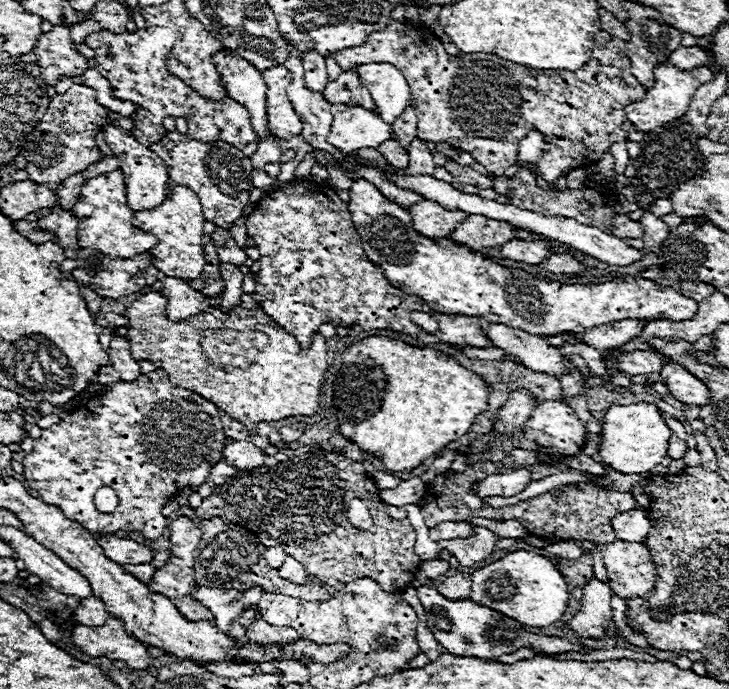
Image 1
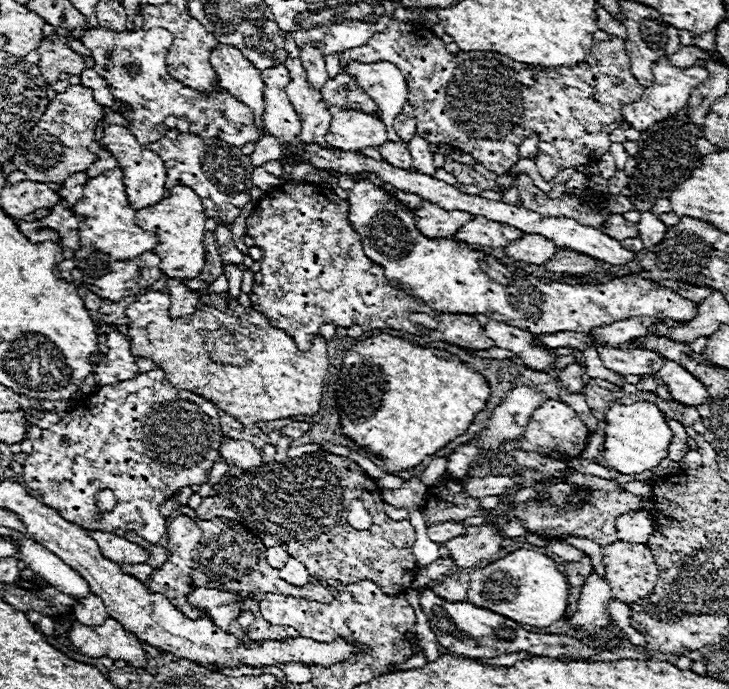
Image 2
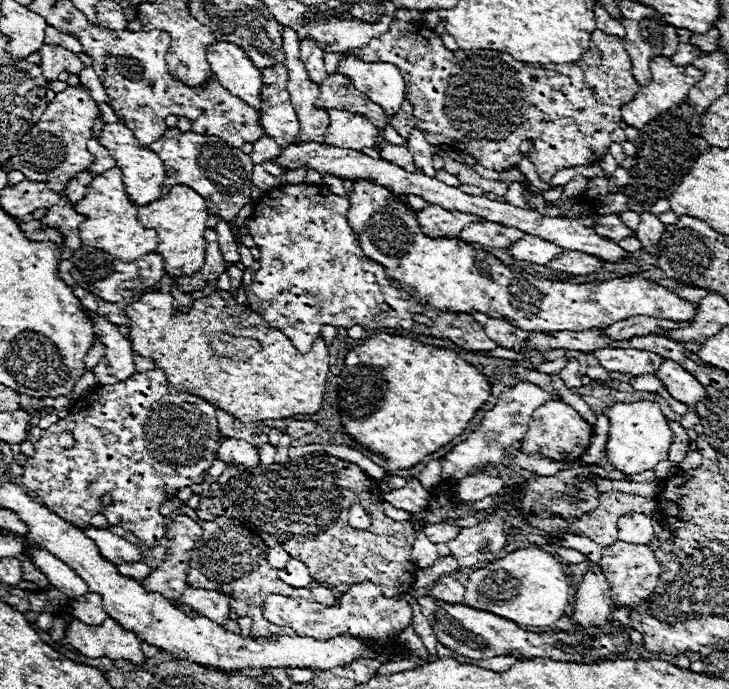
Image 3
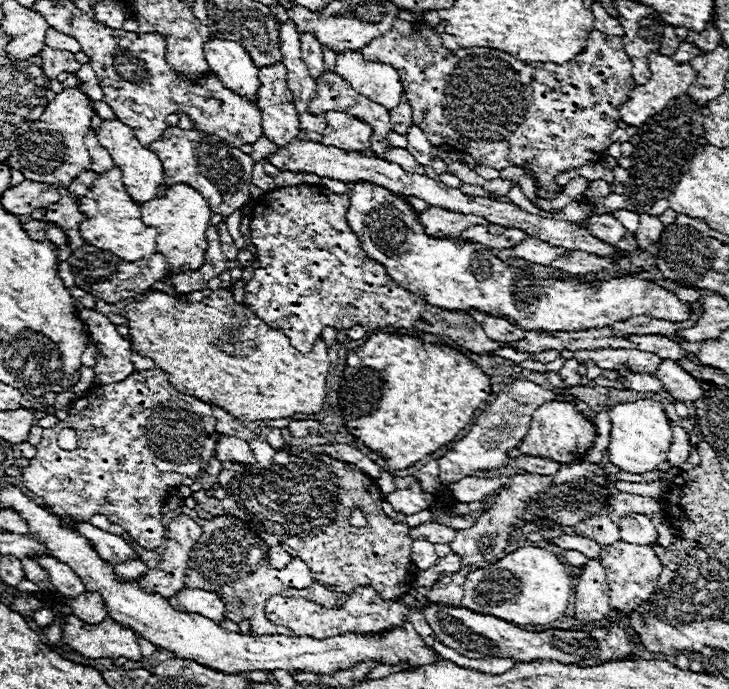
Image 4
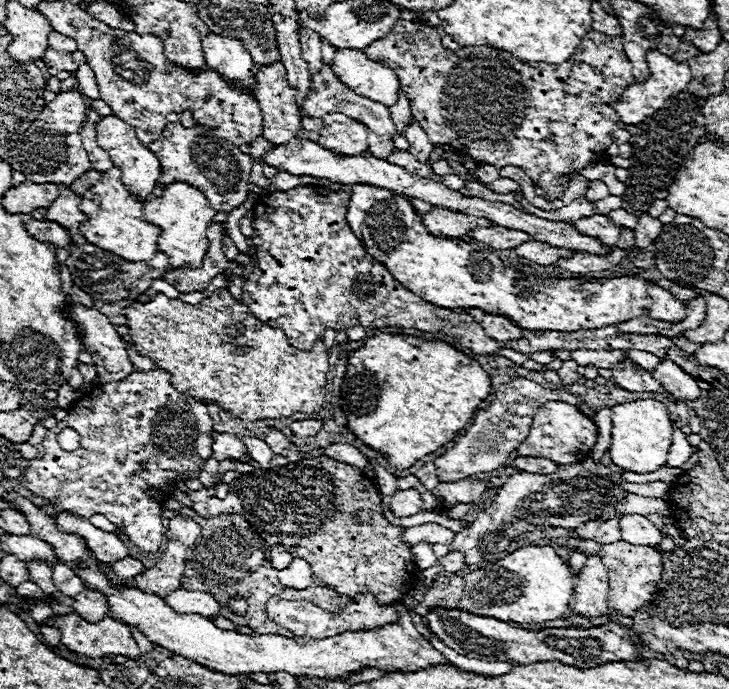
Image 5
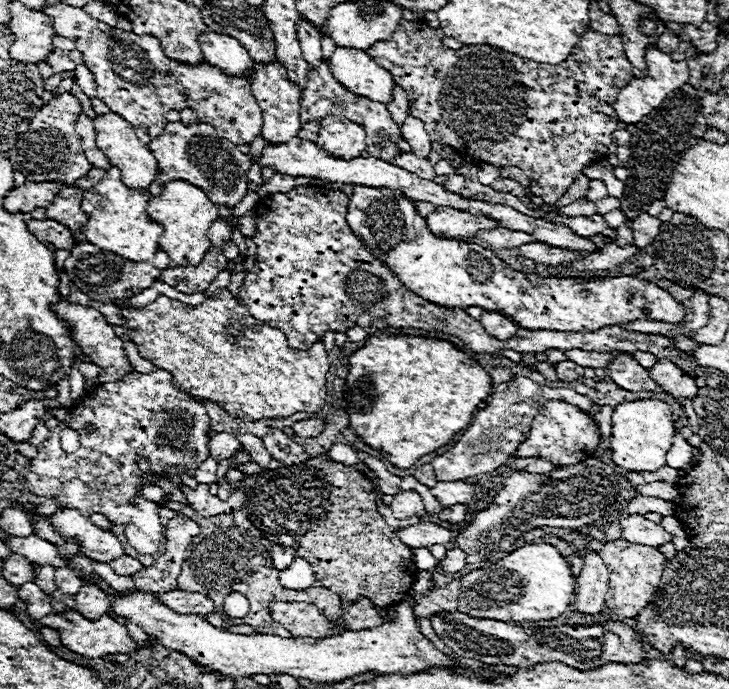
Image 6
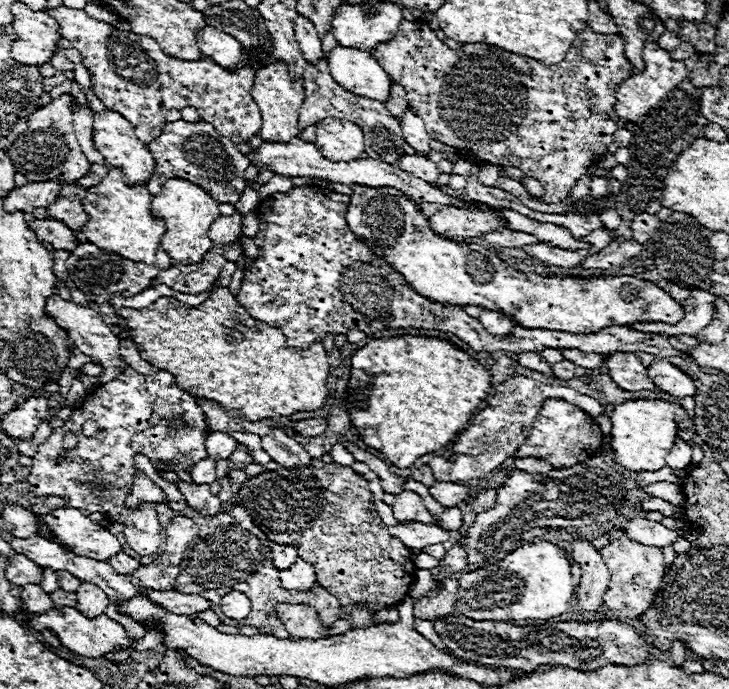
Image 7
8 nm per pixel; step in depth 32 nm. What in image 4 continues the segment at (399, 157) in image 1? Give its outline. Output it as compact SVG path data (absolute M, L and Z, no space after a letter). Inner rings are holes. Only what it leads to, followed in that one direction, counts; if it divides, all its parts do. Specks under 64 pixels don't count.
M392 148L392 150L386 154L386 160L388 160L388 162L396 162L398 166L404 166L404 170L412 170L412 172L416 172L416 174L426 174L426 168L424 168L422 164L418 164L418 162L414 160L414 156L412 156L408 150L404 150L404 148Z

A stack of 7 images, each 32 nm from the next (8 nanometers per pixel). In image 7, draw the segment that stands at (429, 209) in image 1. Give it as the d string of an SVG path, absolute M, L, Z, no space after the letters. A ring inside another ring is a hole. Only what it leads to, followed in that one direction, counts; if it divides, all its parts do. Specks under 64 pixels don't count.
M442 206L442 210L438 210L428 220L430 220L432 230L440 236L446 236L446 238L456 238L456 236L458 238L480 238L482 234L506 228L506 220L502 216L498 216L496 212L492 212L488 208L472 210L470 206Z

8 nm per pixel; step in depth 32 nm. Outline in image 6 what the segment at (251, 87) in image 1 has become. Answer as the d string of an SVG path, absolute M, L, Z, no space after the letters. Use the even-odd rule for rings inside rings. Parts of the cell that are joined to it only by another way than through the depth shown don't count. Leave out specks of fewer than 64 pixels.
M206 30L198 36L200 50L204 54L204 60L218 66L226 74L238 76L244 70L254 70L254 62L250 54L244 50L244 46L226 34L218 34L214 30Z

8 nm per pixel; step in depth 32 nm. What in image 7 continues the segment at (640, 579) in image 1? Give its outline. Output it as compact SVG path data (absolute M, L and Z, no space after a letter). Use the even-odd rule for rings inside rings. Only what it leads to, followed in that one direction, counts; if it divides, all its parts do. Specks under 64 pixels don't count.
M628 536L614 538L612 544L600 550L604 564L610 570L610 584L604 592L604 604L616 618L634 618L638 620L644 612L650 610L654 594L658 592L664 578L664 554L660 548L646 546L630 540Z

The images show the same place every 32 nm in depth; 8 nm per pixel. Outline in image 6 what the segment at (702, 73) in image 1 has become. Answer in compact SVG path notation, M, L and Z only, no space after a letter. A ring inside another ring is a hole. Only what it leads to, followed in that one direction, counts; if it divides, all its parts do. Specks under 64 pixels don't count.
M648 46L646 52L644 52L644 60L646 60L646 66L648 66L648 74L644 78L632 78L616 96L616 104L614 104L614 110L618 114L618 118L626 124L636 124L640 122L642 116L650 114L654 108L658 108L662 104L662 100L674 92L676 88L680 88L684 82L688 82L690 78L690 70L686 66L686 62L674 62L670 58L670 54L658 50L656 46Z

